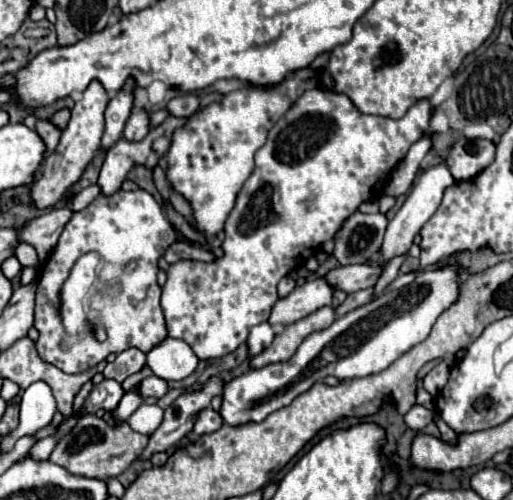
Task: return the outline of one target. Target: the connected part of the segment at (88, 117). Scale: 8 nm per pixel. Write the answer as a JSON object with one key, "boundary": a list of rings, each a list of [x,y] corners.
{"boundary":[[[92,81],[92,85],[88,85],[88,89],[84,91],[82,99],[76,101],[76,105],[72,109],[72,119],[70,119],[68,127],[62,131],[56,151],[42,163],[40,177],[30,187],[30,197],[32,197],[32,203],[36,209],[44,211],[48,207],[54,207],[60,199],[66,197],[70,187],[80,181],[82,173],[86,171],[86,167],[94,159],[96,151],[100,149],[102,135],[104,135],[104,111],[106,111],[108,101],[110,101],[108,93],[104,91],[102,85],[96,85],[96,81]]]}

